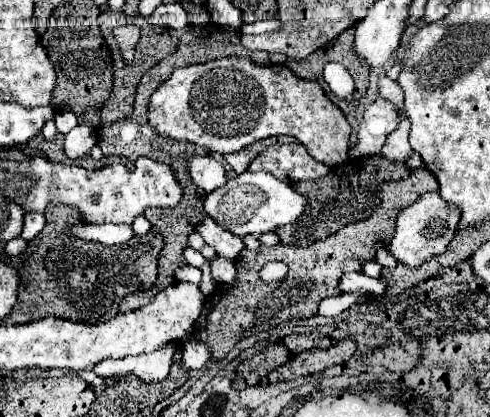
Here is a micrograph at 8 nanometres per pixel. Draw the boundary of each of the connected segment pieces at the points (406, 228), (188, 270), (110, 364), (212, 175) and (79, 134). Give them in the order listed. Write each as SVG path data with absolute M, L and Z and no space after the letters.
M437 192L423 194L423 198L419 198L415 204L411 204L399 212L389 250L401 264L417 268L423 262L427 262L429 258L443 254L447 250L449 242L455 236L459 218L461 218L461 212L457 210L455 204L445 202Z
M183 266L177 270L177 280L179 282L193 282L199 284L201 282L201 270L195 266Z
M103 360L95 366L97 376L125 376L131 374L127 360Z
M209 154L207 156L191 156L187 164L189 164L187 170L189 170L193 184L197 188L201 188L205 194L221 188L227 182L223 164Z
M79 124L79 126L75 126L69 134L65 134L63 150L65 150L65 156L67 156L67 158L77 160L77 158L83 158L85 154L89 154L95 144L97 144L95 132L93 132L91 128Z

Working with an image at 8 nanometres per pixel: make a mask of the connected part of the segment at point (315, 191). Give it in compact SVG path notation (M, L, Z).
M379 154L379 156L361 158L361 160L359 158L349 160L343 166L333 166L329 174L319 180L293 184L297 192L307 196L309 204L305 208L303 218L299 218L299 222L279 228L277 234L283 244L291 244L291 246L309 246L321 238L327 238L351 222L369 218L369 214L373 214L379 204L379 186L387 180L391 182L391 180L409 178L409 174L411 170L405 164L389 162L387 158L381 158Z

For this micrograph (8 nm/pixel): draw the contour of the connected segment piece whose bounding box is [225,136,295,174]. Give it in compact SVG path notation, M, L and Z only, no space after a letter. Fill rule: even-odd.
M271 136L271 138L267 138L267 140L259 140L259 142L251 144L251 146L243 148L243 150L239 150L239 152L225 154L225 160L227 160L227 164L229 164L237 174L241 174L241 172L247 170L249 162L251 162L259 152L263 152L265 146L271 146L271 144L289 144L289 142L295 142L295 138L291 138L291 136Z

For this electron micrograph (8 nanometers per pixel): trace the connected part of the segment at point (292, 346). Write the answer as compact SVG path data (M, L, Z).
M291 334L291 336L285 336L283 342L289 348L289 352L293 352L293 354L331 346L331 340L327 336L319 336L319 334Z

